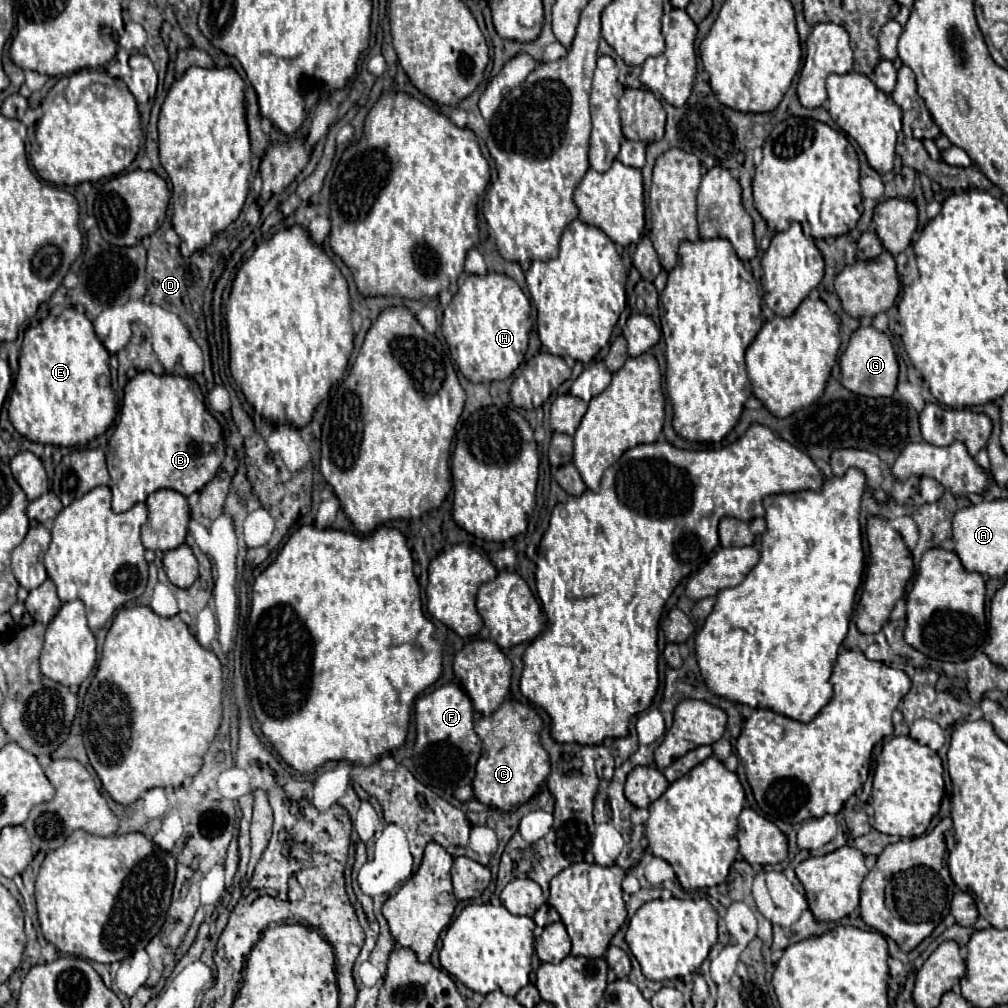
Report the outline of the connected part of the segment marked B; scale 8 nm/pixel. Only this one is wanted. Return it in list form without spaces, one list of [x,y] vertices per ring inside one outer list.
[[[138,372],[126,384],[120,422],[106,446],[114,512],[126,512],[162,488],[190,496],[214,478],[222,460],[220,424],[206,410],[200,386],[192,378]]]

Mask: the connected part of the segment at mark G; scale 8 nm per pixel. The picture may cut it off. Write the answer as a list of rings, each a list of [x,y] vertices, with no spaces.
[[[874,326],[858,328],[852,334],[850,344],[840,358],[840,372],[842,372],[840,382],[850,392],[858,392],[860,396],[874,396],[874,398],[892,396],[896,390],[898,360],[896,360],[896,352],[892,348],[890,338],[884,332],[876,330]]]

